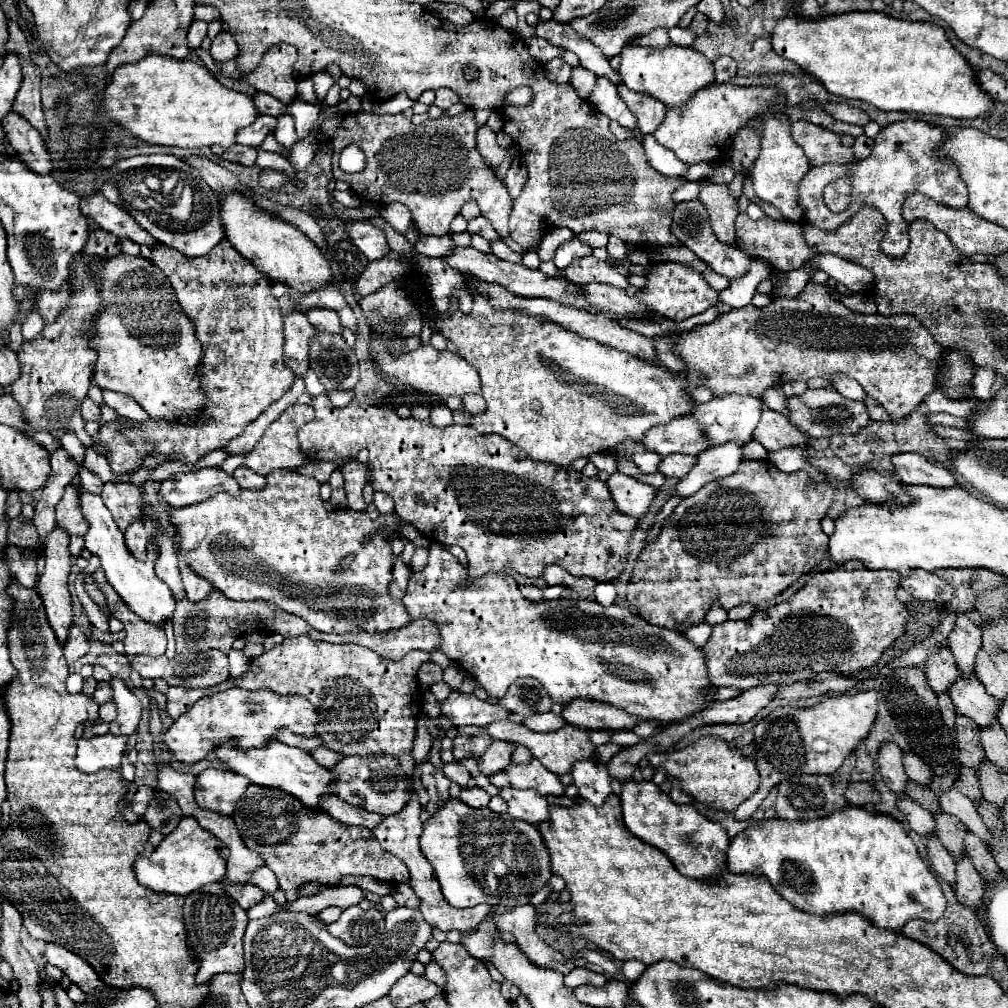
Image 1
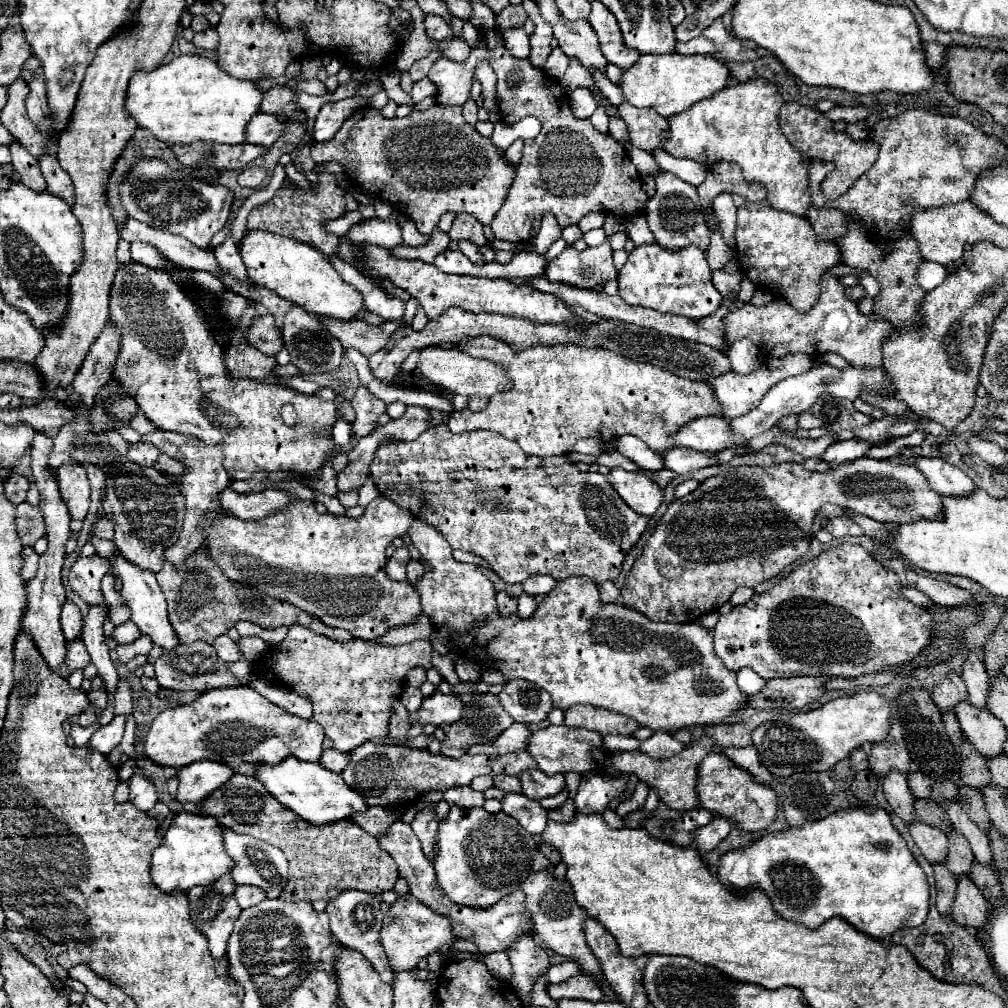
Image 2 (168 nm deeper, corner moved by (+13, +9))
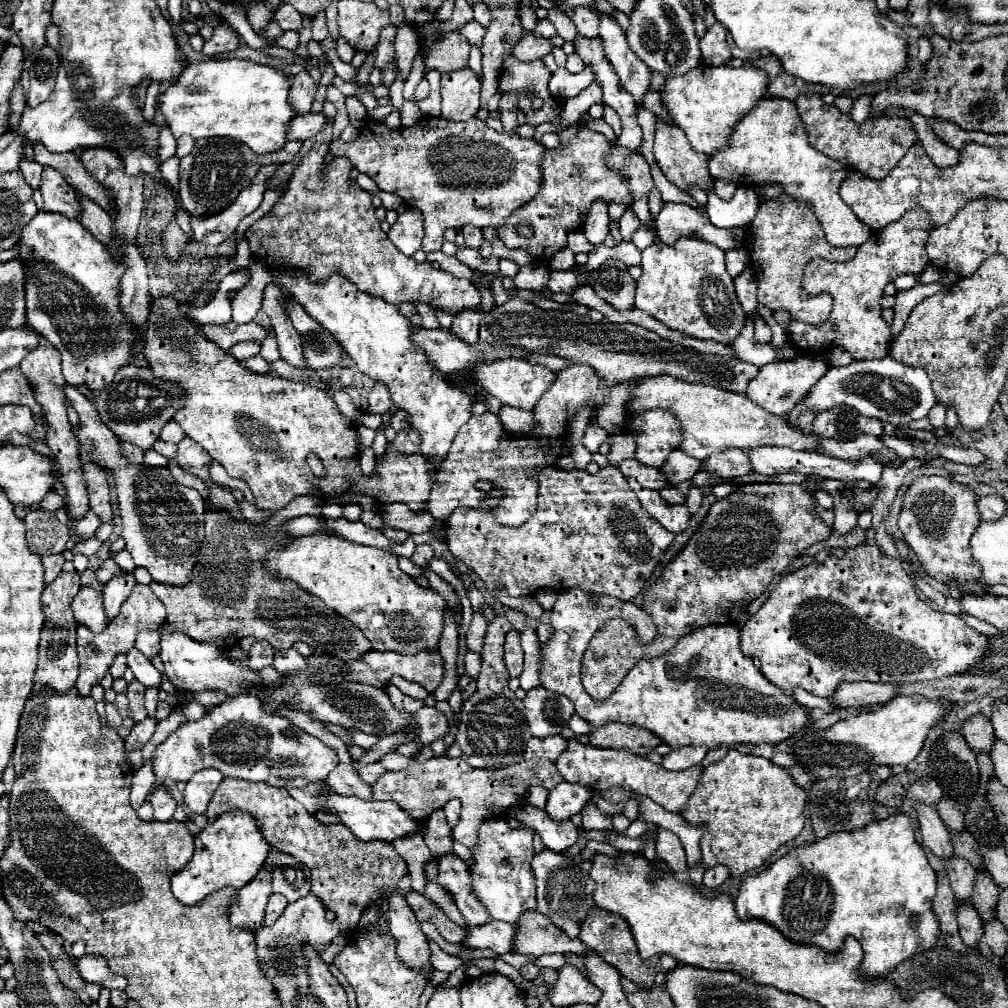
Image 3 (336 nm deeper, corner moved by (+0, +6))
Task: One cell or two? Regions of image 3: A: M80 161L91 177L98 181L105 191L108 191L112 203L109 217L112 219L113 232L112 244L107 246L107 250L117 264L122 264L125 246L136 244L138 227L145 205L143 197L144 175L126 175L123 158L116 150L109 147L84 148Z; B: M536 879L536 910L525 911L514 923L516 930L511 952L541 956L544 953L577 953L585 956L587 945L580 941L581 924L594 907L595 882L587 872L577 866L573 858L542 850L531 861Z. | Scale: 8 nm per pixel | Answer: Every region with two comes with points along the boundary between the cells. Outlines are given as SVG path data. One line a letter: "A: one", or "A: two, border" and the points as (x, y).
A: one
B: two, border (536, 910), (543, 913), (570, 938), (578, 938)

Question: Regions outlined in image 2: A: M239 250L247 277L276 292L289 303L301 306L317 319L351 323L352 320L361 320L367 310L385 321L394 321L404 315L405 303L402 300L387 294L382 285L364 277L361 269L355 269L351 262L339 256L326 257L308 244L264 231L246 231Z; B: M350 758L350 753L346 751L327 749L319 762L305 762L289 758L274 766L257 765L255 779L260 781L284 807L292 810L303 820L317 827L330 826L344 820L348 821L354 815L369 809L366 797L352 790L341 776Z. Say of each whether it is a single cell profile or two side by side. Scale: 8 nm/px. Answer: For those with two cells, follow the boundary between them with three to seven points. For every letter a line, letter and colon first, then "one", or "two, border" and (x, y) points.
A: two, border (328, 257), (329, 263), (362, 296), (364, 306), (367, 309)
B: two, border (318, 762), (328, 770), (340, 774)

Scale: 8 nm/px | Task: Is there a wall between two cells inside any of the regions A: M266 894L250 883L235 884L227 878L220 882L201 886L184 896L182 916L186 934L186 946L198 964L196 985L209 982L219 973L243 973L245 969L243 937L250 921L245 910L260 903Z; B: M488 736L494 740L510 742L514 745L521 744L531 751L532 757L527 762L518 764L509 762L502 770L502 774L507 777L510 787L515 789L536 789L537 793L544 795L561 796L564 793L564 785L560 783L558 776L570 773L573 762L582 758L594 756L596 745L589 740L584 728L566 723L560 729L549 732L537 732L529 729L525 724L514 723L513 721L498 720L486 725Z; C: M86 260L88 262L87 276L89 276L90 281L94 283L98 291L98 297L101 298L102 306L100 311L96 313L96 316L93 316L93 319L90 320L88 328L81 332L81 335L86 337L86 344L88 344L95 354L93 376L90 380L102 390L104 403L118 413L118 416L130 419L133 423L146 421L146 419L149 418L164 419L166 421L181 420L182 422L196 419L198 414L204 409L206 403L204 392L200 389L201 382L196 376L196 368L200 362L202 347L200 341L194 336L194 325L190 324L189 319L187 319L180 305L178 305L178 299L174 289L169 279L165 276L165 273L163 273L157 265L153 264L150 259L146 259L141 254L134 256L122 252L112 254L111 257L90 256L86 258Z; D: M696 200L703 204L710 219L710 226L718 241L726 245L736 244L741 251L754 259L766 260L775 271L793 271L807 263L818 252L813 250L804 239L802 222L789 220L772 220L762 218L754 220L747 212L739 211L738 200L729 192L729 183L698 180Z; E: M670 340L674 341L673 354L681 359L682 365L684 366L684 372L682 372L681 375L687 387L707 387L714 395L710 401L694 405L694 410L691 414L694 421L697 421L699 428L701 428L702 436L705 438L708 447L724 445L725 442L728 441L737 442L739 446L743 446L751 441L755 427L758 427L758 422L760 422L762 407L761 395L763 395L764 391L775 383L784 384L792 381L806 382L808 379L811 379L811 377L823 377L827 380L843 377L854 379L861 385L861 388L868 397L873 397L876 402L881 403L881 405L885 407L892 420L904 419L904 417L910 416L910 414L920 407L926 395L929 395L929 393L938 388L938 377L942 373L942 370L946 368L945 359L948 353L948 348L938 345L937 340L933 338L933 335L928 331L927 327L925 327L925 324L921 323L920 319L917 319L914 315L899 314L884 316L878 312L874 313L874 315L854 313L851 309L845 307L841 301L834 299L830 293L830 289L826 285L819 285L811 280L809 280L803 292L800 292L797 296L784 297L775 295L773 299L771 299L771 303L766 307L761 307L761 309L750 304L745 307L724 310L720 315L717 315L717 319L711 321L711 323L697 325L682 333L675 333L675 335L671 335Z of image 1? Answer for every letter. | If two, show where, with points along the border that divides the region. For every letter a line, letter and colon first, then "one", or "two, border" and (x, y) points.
A: two, border (220, 882), (224, 890), (244, 910)
B: two, border (532, 756), (545, 766), (558, 775)
C: two, border (102, 390), (107, 388), (127, 394), (150, 417)
D: two, border (739, 211), (736, 214), (734, 223), (735, 242)
E: two, border (714, 397), (728, 393), (737, 393), (739, 395), (754, 395), (760, 398)

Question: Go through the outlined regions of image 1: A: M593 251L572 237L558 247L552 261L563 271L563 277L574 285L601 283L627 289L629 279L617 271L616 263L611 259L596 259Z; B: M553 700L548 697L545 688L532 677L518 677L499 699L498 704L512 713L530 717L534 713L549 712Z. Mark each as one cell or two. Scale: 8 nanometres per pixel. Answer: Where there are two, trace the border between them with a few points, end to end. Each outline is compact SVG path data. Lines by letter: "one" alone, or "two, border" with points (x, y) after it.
A: two, border (592, 254), (575, 259), (562, 270)
B: one

